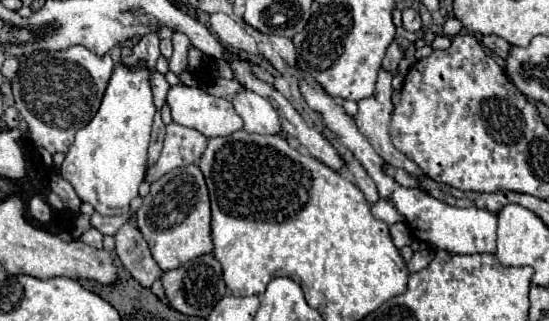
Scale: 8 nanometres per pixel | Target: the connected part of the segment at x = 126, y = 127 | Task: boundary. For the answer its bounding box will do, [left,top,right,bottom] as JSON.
[59,60,155,214]

